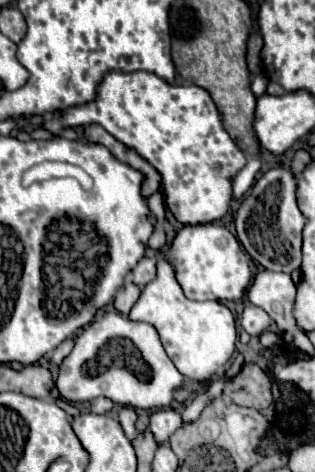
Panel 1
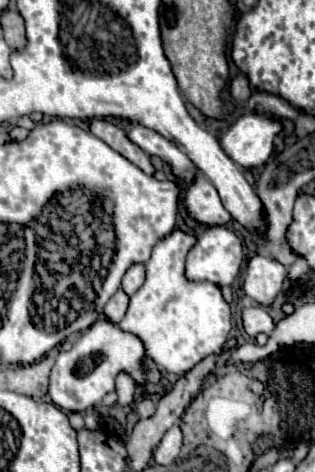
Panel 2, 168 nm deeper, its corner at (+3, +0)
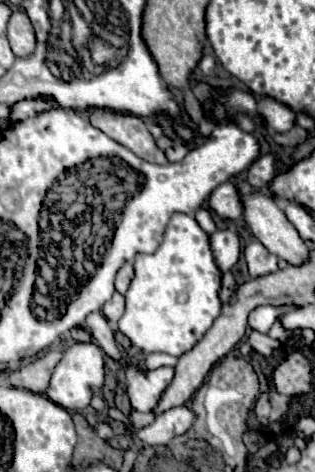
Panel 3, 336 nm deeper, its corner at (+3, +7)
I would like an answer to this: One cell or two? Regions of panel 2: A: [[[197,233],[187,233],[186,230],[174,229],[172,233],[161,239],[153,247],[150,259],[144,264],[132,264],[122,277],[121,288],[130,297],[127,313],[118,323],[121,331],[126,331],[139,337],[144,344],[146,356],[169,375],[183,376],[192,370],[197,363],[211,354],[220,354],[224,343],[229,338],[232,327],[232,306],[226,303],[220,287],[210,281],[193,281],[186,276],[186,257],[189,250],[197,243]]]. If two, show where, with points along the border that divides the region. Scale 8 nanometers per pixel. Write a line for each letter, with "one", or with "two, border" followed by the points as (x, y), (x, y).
A: two, border (144, 264), (145, 278), (130, 297)

